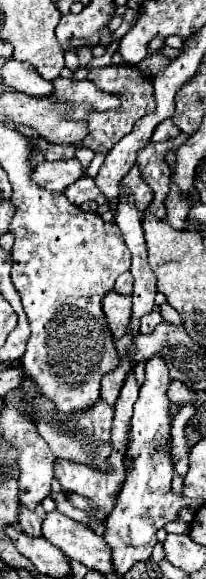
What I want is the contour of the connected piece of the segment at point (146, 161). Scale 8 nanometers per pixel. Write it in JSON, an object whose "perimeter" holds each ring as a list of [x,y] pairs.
{"perimeter":[[[182,133],[176,139],[162,141],[162,143],[152,143],[152,149],[144,149],[138,153],[138,167],[142,171],[142,177],[150,185],[154,193],[154,205],[149,205],[146,213],[152,213],[156,217],[166,217],[166,207],[164,199],[168,195],[168,185],[170,185],[170,169],[168,163],[164,161],[164,153],[168,149],[180,147],[188,137]]]}

